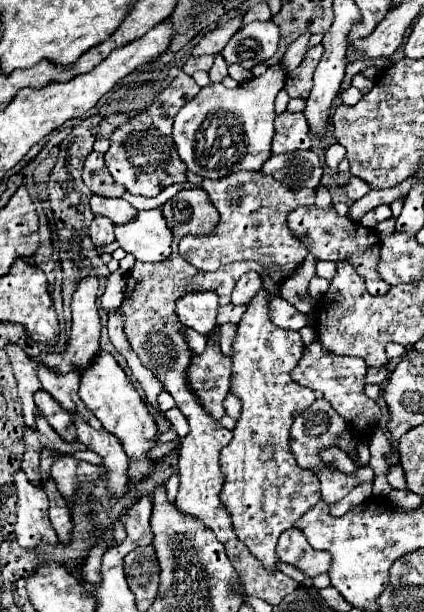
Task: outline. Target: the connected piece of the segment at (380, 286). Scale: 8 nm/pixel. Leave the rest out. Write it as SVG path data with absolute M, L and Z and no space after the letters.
M307 206L307 208L297 208L289 216L289 228L291 234L301 240L307 250L313 254L315 260L331 260L331 262L349 262L357 274L365 280L367 292L371 296L383 296L389 290L389 284L381 280L377 274L377 258L379 258L379 238L373 230L363 228L357 222L351 222L347 216L339 216L333 206L329 208L317 208L317 206Z

